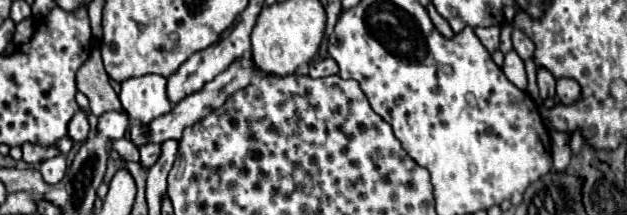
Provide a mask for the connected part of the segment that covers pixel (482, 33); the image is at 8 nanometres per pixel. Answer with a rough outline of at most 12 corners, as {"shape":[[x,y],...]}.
{"shape":[[475,28],[487,52],[499,50],[499,28]]}

